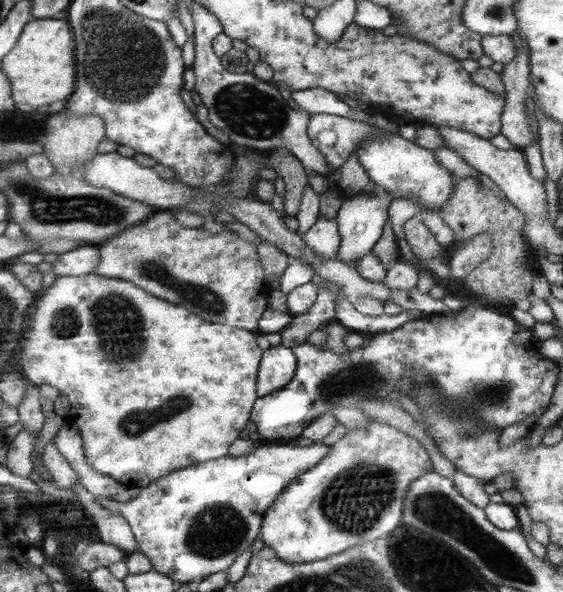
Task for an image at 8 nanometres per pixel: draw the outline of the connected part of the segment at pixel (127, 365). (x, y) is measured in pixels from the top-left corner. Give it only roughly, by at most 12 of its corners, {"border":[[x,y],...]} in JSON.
{"border":[[58,277],[18,360],[125,488],[226,455],[253,331]]}

